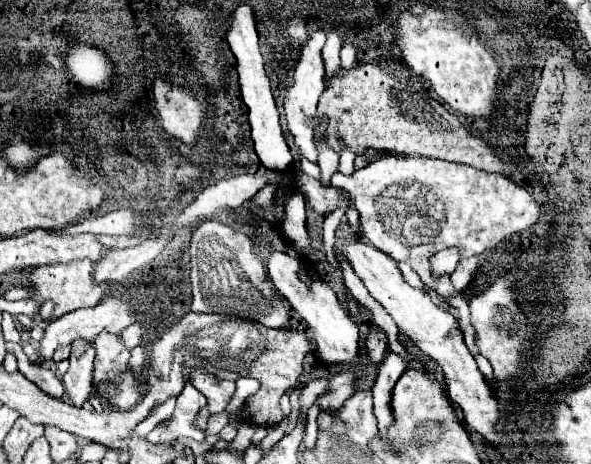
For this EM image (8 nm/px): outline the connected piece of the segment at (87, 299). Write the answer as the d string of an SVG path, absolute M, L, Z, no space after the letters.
M81 260L75 264L53 264L53 266L39 266L33 268L27 276L27 280L17 282L17 286L25 288L29 292L29 298L35 300L39 304L39 308L43 306L43 302L51 300L55 304L53 312L51 312L51 320L57 320L59 316L79 310L79 308L91 308L95 304L99 304L105 294L109 292L107 284L95 284L93 282L93 262L91 260Z

